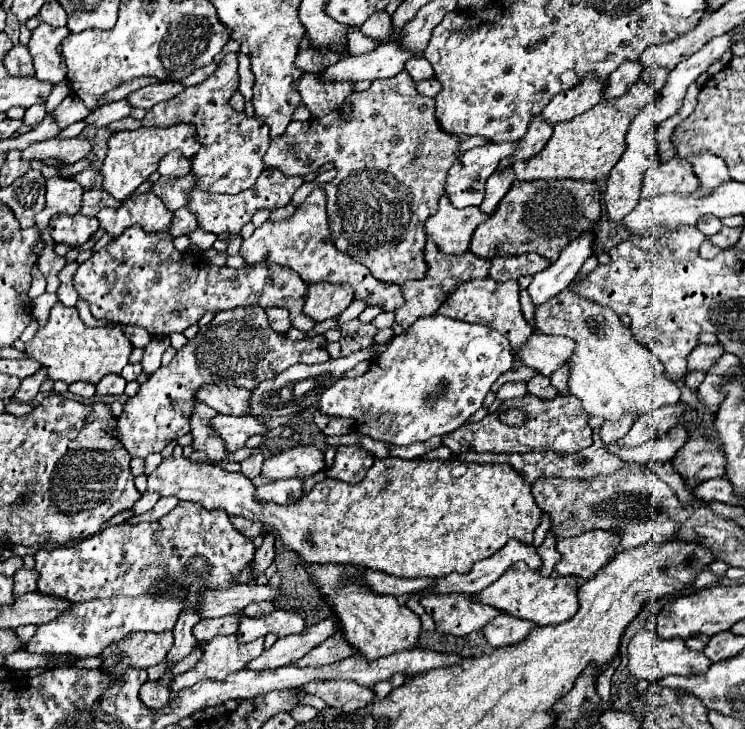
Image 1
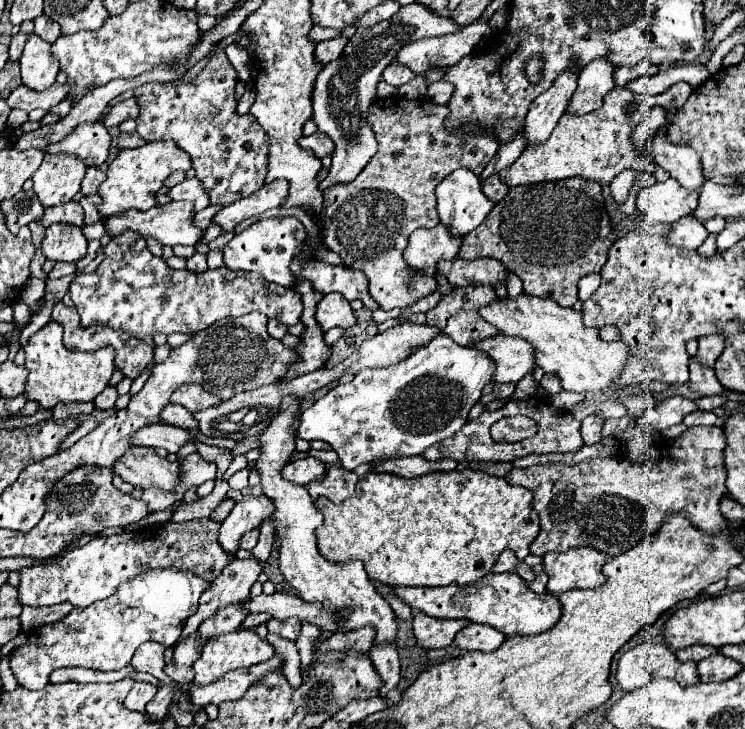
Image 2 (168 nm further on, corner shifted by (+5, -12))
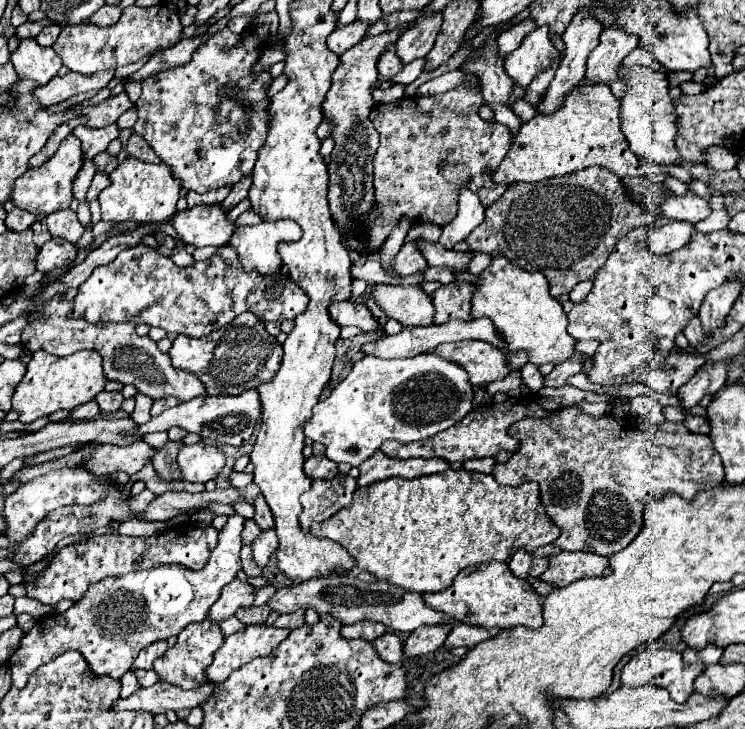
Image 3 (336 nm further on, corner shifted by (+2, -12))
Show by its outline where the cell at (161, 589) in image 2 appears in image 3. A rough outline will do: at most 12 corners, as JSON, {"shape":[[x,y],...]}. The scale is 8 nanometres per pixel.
{"shape":[[228,518],[198,572],[158,566],[94,584],[38,620],[12,684],[68,650],[120,678],[178,636],[242,570]]}

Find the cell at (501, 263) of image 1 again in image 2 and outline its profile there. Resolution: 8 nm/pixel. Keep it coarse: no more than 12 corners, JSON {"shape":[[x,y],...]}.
{"shape":[[491,258],[439,260],[453,286],[505,284],[507,268]]}

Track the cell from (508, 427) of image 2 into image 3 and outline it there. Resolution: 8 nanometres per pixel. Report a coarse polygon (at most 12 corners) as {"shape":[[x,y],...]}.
{"shape":[[578,406],[508,428],[552,544],[612,556],[724,482],[710,436]]}

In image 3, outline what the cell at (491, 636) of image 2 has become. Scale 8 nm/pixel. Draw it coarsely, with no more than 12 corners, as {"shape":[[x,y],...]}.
{"shape":[[456,624],[446,638],[452,648],[488,640],[486,628]]}

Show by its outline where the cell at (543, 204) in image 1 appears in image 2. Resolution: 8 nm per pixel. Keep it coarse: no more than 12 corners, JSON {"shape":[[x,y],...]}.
{"shape":[[601,184],[509,188],[459,256],[577,302],[615,236]]}

